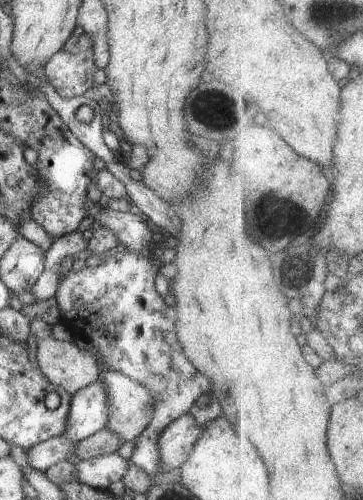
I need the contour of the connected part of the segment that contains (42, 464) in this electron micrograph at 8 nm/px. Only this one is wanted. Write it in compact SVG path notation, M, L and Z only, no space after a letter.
M61 435L61 437L52 437L42 441L32 448L20 450L18 454L26 468L45 472L51 465L59 463L59 461L64 460L66 457L70 460L76 445L75 442L66 440Z

